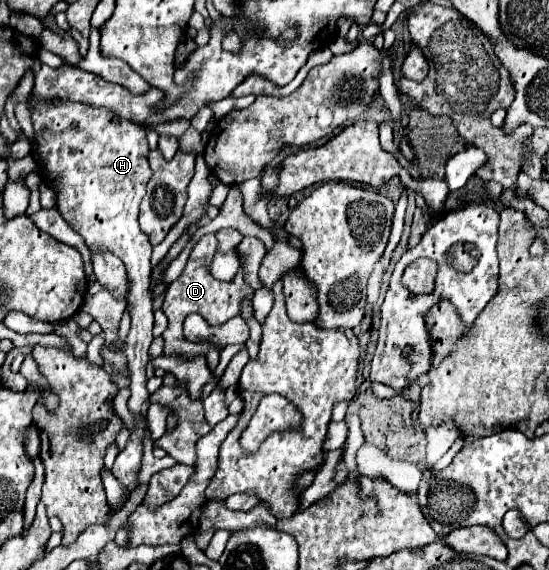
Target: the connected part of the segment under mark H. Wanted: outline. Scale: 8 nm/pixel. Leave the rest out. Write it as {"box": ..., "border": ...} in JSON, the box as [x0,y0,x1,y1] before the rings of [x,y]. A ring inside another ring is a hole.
{"box":[32,101,152,501],"border":[[[70,101],[36,103],[32,109],[32,123],[36,131],[38,145],[38,173],[56,193],[58,211],[64,221],[78,231],[90,251],[108,251],[120,257],[126,265],[130,279],[130,313],[132,327],[124,341],[124,355],[130,367],[130,399],[128,407],[134,415],[134,431],[126,447],[118,453],[112,473],[124,485],[124,501],[130,499],[132,491],[140,487],[138,473],[142,463],[142,441],[146,435],[146,413],[150,407],[150,393],[146,389],[146,365],[150,361],[148,349],[152,343],[152,297],[148,293],[150,285],[150,255],[152,245],[138,225],[138,205],[146,191],[146,183],[152,175],[148,163],[148,143],[146,129],[130,121],[114,121],[110,111],[92,109]],[[46,115],[46,129],[42,117]]]}

